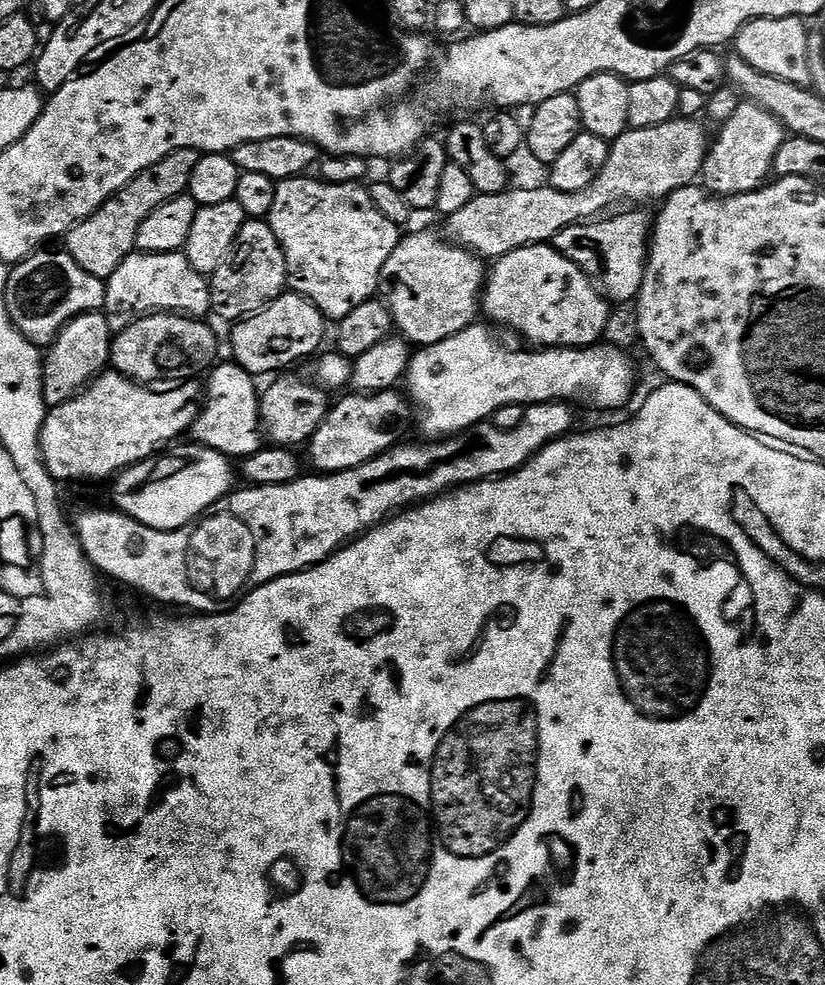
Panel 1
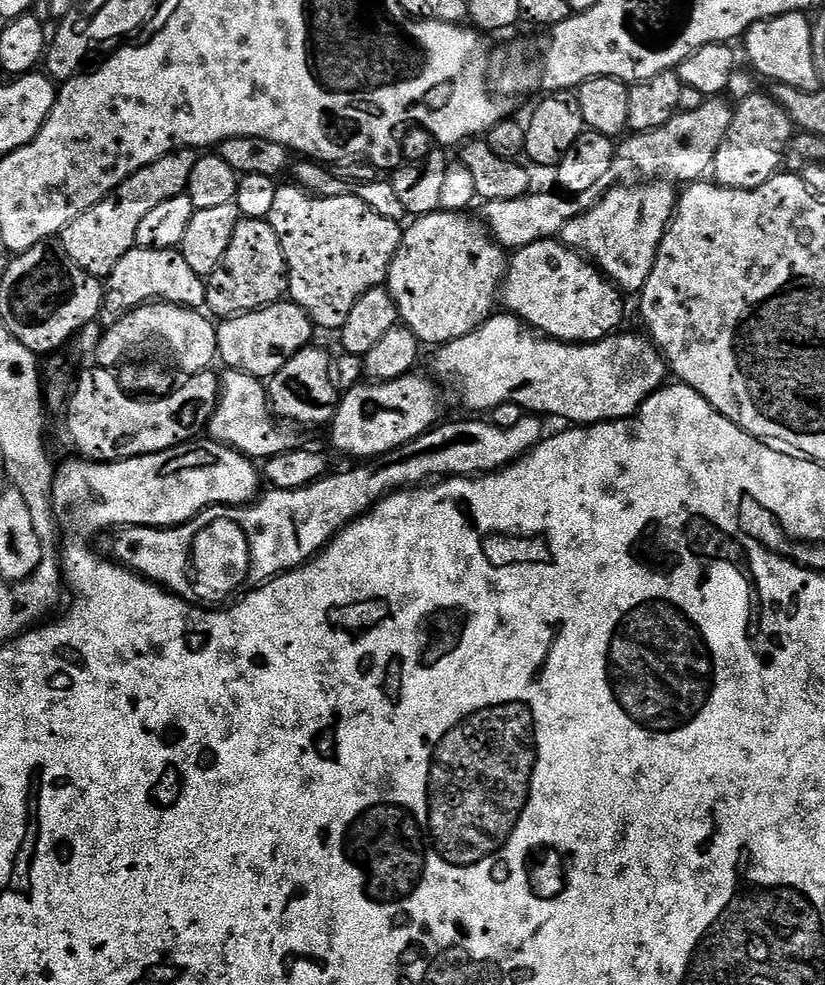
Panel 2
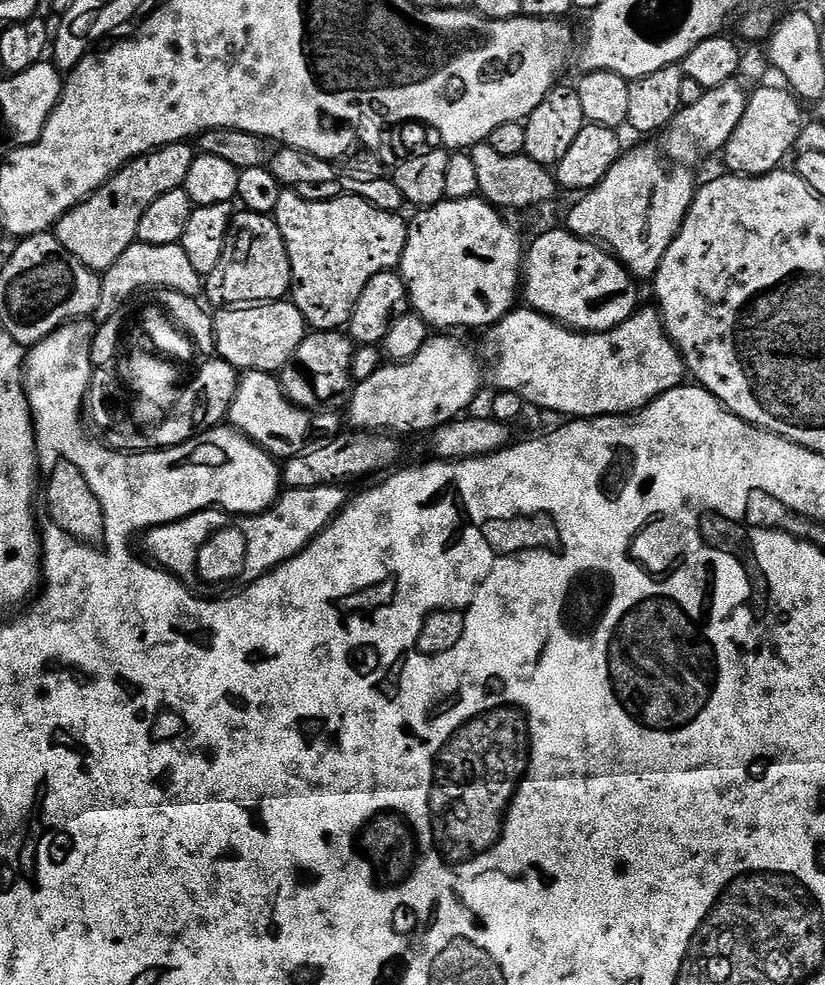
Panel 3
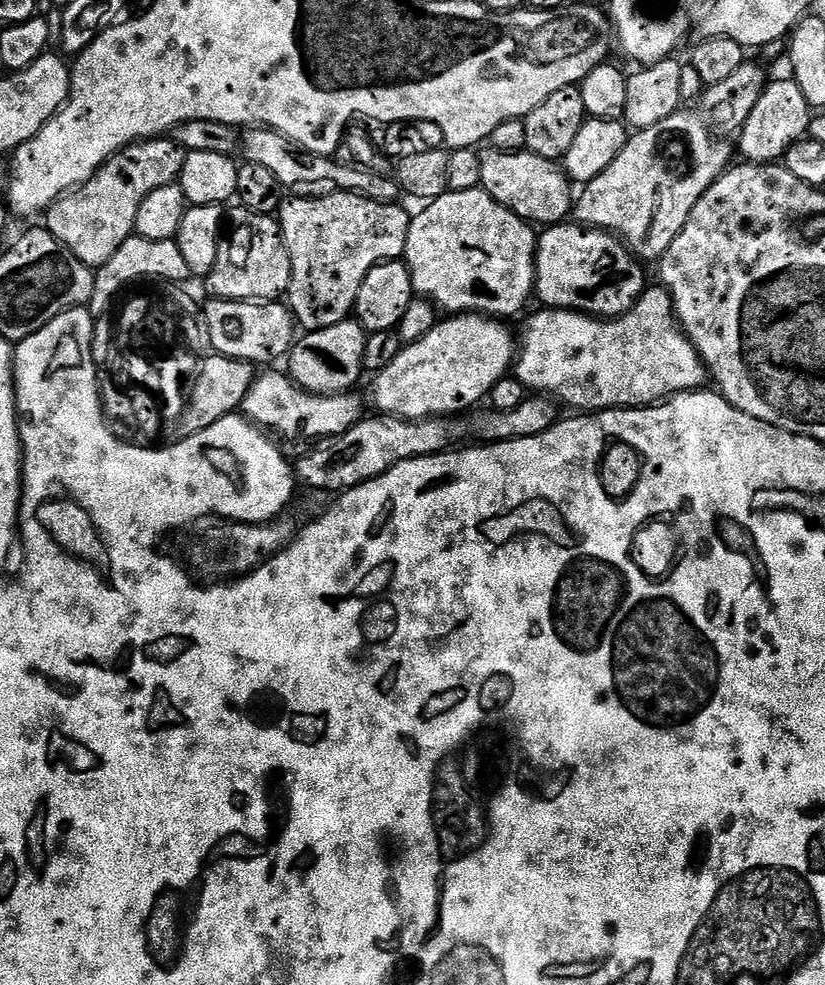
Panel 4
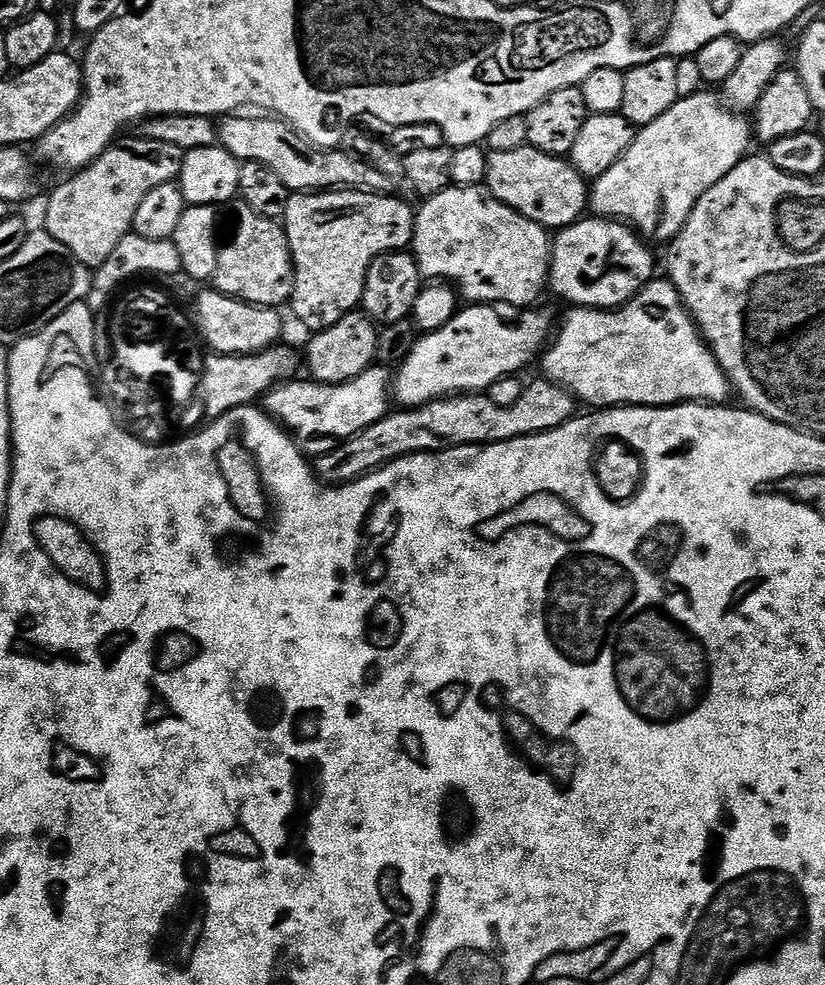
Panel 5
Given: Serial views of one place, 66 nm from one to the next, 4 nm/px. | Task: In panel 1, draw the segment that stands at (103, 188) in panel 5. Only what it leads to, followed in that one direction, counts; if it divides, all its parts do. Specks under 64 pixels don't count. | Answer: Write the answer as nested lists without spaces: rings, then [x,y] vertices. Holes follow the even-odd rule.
[[[193,148],[178,150],[162,162],[158,162],[148,171],[136,176],[120,192],[116,192],[111,198],[98,209],[90,218],[86,218],[81,224],[75,224],[68,232],[66,237],[66,251],[86,274],[96,276],[102,281],[107,281],[109,276],[122,266],[122,262],[136,251],[136,239],[138,229],[142,222],[158,210],[166,202],[174,198],[185,195],[190,186],[190,174],[194,174],[194,166],[198,166],[201,153],[194,151]]]

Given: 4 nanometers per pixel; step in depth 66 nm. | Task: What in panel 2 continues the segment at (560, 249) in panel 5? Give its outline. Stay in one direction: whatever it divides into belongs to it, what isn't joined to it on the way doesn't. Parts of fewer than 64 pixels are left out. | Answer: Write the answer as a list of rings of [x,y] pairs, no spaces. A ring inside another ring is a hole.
[[[559,239],[539,240],[525,248],[515,249],[508,261],[508,270],[502,285],[502,304],[513,316],[523,320],[529,329],[566,344],[593,344],[604,336],[613,335],[624,320],[624,304],[617,288],[591,260],[561,244]]]

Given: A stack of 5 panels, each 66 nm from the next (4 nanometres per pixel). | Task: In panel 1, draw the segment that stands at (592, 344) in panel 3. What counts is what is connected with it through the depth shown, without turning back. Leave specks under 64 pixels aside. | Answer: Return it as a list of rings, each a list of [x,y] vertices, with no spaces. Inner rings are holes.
[[[483,323],[471,324],[466,330],[442,342],[425,344],[411,353],[406,395],[414,409],[415,423],[420,423],[420,432],[429,441],[459,436],[469,428],[491,421],[492,415],[502,410],[502,406],[531,406],[577,400],[592,408],[620,408],[631,398],[632,391],[636,388],[636,368],[632,365],[631,358],[609,342],[601,342],[590,348],[545,348],[532,350],[536,352],[511,352],[488,333],[489,325]]]

